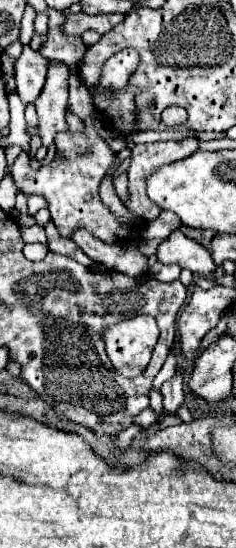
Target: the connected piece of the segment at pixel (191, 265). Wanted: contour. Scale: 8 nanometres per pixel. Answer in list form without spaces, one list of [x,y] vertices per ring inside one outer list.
[[[175,230],[169,240],[159,244],[157,258],[163,264],[179,264],[181,268],[189,268],[195,276],[207,276],[217,268],[209,250],[199,242],[189,240],[181,230]]]

